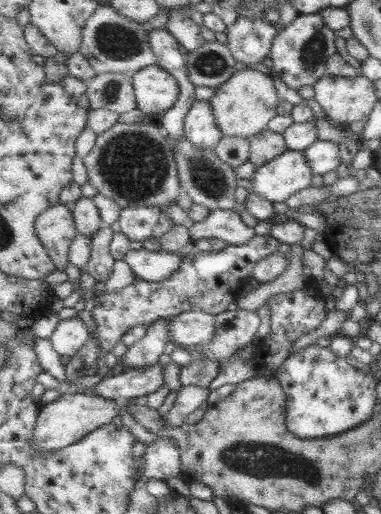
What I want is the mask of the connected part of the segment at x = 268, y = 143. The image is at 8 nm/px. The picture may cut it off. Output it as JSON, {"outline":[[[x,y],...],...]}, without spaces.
{"outline":[[[270,129],[251,137],[251,162],[257,168],[268,165],[273,159],[289,150],[285,134]]]}

